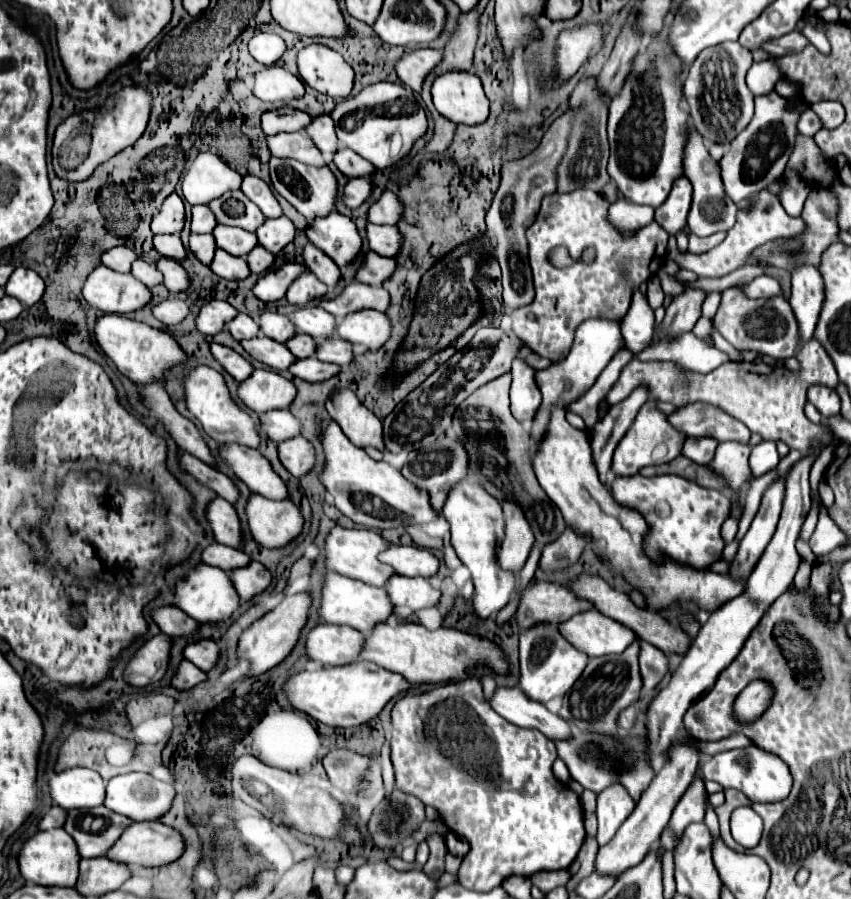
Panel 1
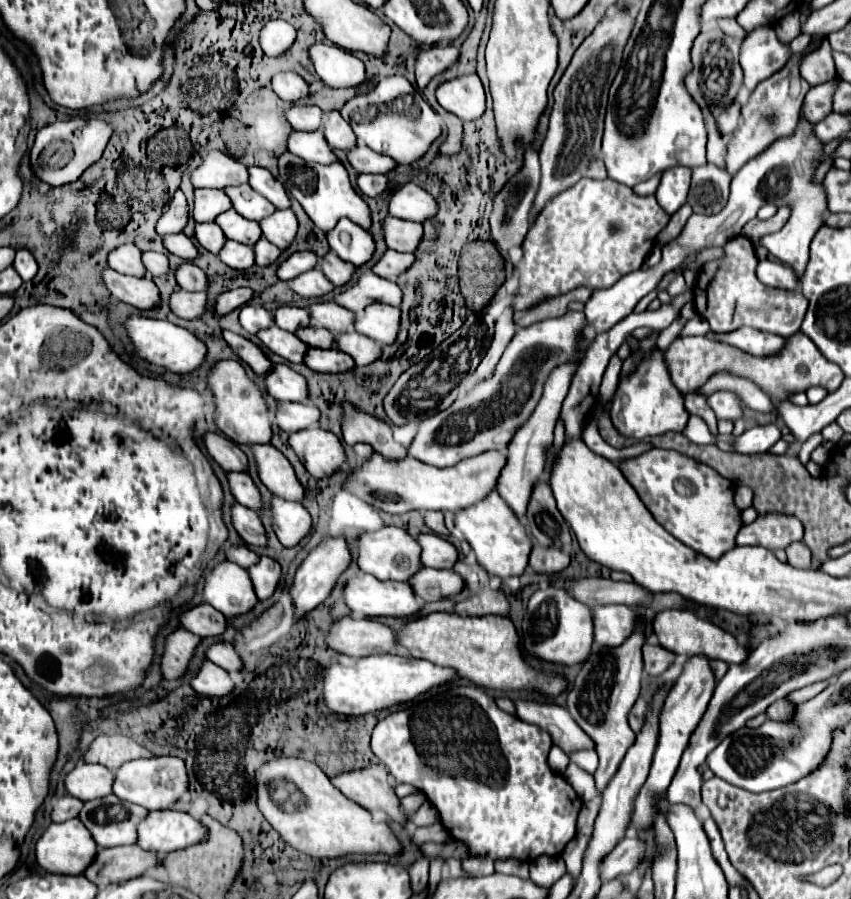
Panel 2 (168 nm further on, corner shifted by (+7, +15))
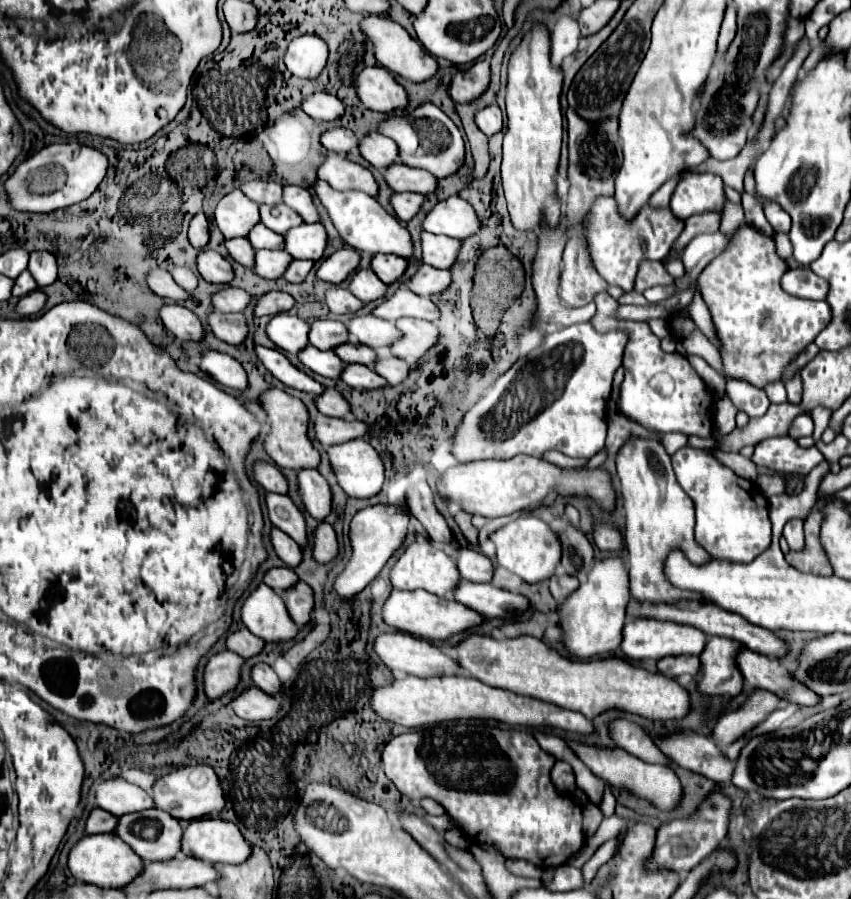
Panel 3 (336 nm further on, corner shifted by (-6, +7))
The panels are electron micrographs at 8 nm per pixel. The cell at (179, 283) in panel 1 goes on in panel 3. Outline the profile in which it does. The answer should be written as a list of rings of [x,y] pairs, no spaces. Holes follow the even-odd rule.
[[[225,287],[223,291],[217,291],[211,295],[211,303],[217,311],[229,313],[229,311],[243,311],[247,307],[247,303],[251,301],[251,297],[237,287]]]

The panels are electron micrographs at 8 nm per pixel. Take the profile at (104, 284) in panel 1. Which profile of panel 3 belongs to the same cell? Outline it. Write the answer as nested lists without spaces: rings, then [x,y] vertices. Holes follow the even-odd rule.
[[[177,303],[163,305],[159,309],[159,317],[163,325],[179,339],[201,339],[203,337],[201,321],[183,305],[177,305]]]

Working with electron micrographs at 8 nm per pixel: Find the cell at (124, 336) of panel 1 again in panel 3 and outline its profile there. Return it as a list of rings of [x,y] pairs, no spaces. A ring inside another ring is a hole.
[[[205,351],[199,359],[199,367],[215,383],[219,383],[223,387],[237,389],[237,391],[247,387],[247,375],[245,375],[243,367],[229,355],[223,355],[217,351]]]

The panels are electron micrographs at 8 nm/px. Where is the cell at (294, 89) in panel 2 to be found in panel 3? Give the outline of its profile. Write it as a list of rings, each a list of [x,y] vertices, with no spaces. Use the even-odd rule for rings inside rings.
[[[313,93],[305,97],[301,103],[301,109],[309,117],[321,119],[321,121],[335,121],[345,113],[345,105],[331,93]]]

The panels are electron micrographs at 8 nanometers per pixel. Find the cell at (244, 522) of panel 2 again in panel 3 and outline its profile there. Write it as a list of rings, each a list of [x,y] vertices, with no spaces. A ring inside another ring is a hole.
[[[273,527],[271,533],[269,533],[269,539],[271,539],[271,545],[273,545],[277,557],[279,557],[287,567],[293,569],[293,567],[299,565],[299,561],[301,561],[301,549],[299,549],[299,545],[297,545],[287,533],[283,533],[283,531],[279,531],[277,527]]]

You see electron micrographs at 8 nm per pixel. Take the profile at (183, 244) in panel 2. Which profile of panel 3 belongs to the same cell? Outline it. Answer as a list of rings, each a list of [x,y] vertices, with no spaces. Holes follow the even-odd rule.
[[[209,249],[199,251],[197,269],[205,281],[215,283],[215,285],[227,285],[233,277],[229,261],[221,257],[217,251],[209,251]]]

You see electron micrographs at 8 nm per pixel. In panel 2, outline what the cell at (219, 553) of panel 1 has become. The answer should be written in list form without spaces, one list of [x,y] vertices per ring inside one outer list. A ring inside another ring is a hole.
[[[230,547],[230,549],[226,549],[226,557],[244,569],[258,563],[258,553],[250,551],[248,547]]]

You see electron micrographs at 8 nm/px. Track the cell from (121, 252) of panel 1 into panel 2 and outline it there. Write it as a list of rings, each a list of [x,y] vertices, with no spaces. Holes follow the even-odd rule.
[[[126,243],[108,255],[108,265],[124,275],[146,277],[146,267],[142,265],[142,251],[134,243]]]

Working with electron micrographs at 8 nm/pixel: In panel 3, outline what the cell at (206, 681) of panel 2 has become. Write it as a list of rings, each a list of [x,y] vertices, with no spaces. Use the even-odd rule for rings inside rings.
[[[255,685],[235,691],[235,695],[229,699],[229,707],[247,721],[259,721],[259,719],[271,719],[279,711],[279,703],[273,699],[273,695],[257,689]]]

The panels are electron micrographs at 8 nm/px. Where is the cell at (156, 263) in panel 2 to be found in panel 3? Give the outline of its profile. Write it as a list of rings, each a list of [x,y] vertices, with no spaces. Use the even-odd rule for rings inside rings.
[[[175,267],[175,269],[171,271],[171,275],[173,275],[175,283],[177,283],[179,287],[183,287],[185,291],[193,291],[193,289],[197,287],[197,277],[195,277],[195,273],[193,273],[191,269],[187,269],[187,267]]]

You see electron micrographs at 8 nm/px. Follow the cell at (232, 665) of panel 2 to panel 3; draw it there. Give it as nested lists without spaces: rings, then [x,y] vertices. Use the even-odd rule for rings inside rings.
[[[257,663],[257,665],[253,665],[253,669],[251,669],[251,679],[253,679],[253,683],[255,683],[259,689],[263,689],[263,691],[267,691],[267,693],[275,693],[275,691],[281,689],[279,677],[275,675],[275,671],[273,671],[267,663]]]

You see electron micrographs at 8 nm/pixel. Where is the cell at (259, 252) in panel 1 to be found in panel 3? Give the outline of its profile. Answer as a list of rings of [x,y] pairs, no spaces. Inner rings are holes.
[[[291,261],[283,273],[283,279],[289,283],[301,283],[311,271],[313,261]]]

